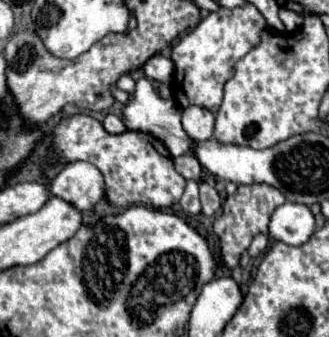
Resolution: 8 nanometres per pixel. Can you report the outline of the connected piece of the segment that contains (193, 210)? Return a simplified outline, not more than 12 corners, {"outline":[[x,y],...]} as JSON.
{"outline":[[188,181],[180,207],[188,215],[202,211],[198,181]]}

